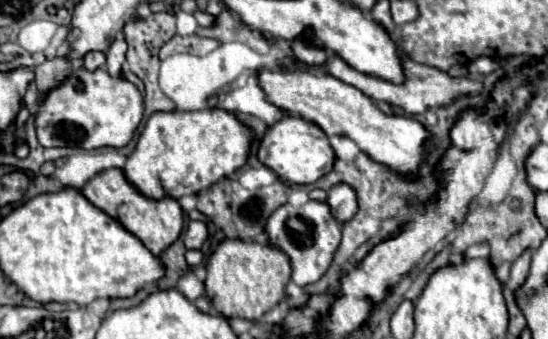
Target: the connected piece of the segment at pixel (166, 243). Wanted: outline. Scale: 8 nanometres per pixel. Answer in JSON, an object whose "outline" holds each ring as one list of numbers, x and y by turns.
{"outline":[[120,168,104,170,102,174,94,176,90,182,84,184,82,194,102,212,106,212,110,218,118,220,128,232,132,232,156,258,162,256,166,248,170,248,182,234,184,228,184,214,176,200,162,198,162,200,150,200,134,190,132,184,126,182]]}

